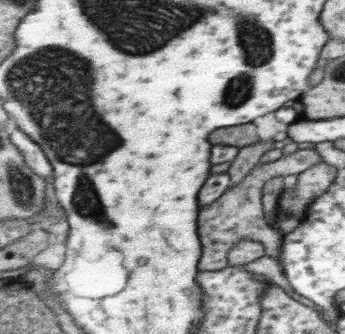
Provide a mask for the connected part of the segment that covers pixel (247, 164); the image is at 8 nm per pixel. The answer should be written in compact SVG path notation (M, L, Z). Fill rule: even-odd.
M274 139L270 141L262 141L262 143L256 143L256 145L248 145L246 147L239 147L238 155L236 159L232 161L226 173L230 175L232 183L230 188L233 188L236 184L239 184L252 170L254 170L259 164L261 164L262 156L271 149L274 149Z

